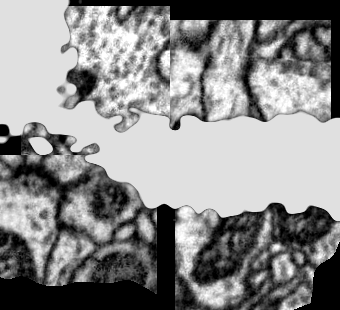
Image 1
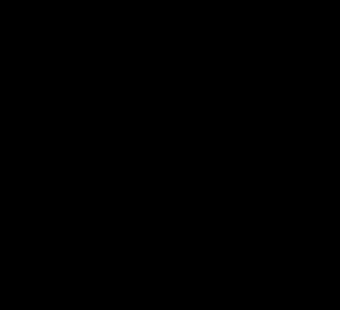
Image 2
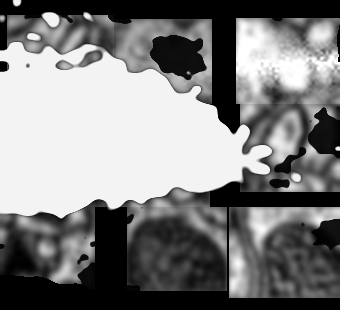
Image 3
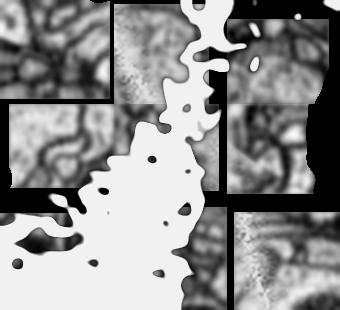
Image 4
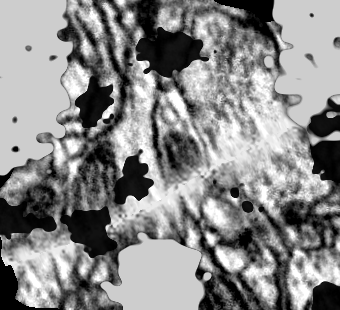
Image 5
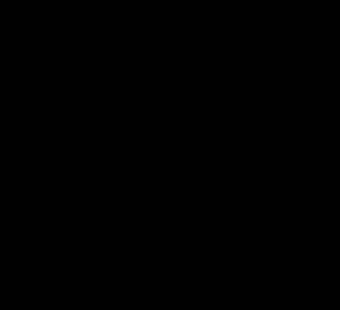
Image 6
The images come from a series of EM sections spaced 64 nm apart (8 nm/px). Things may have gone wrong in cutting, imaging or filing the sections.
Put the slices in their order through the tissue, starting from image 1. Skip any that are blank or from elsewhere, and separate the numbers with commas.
1, 5, 4, 3

